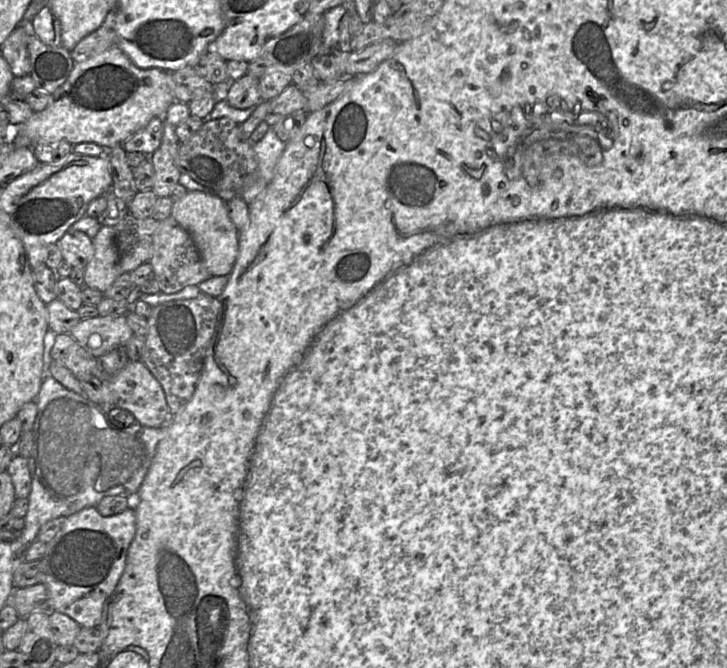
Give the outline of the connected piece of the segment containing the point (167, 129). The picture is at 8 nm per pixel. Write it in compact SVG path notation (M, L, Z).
M164 121L163 136L159 148L150 155L155 170L153 190L160 197L169 197L177 184L181 172L176 165L179 141L176 127Z

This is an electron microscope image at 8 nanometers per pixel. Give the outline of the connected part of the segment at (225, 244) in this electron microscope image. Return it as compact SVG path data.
M188 191L174 202L171 216L189 232L210 276L229 276L239 251L240 232L229 218L226 202L210 191Z

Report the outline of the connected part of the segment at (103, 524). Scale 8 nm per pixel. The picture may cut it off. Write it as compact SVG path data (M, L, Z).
M86 507L66 518L59 533L47 544L42 561L41 583L50 594L52 611L59 611L75 620L81 628L101 626L105 602L118 587L127 565L131 543L136 534L136 512L133 507L104 517L96 507Z

